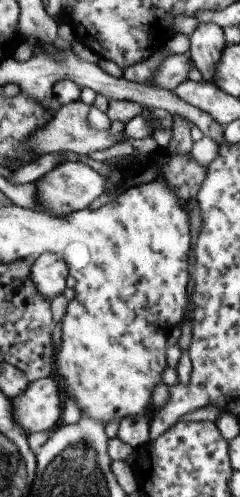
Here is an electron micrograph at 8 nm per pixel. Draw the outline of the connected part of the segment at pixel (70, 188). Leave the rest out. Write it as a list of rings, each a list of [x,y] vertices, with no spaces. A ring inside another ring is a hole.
[[[79,160],[74,162],[65,161],[59,166],[55,166],[55,170],[51,170],[43,178],[39,178],[35,182],[35,190],[37,196],[39,196],[39,202],[49,212],[54,212],[55,215],[68,215],[87,209],[91,202],[95,202],[99,196],[103,196],[107,192],[105,184],[107,184],[105,177],[93,170],[89,164]]]

